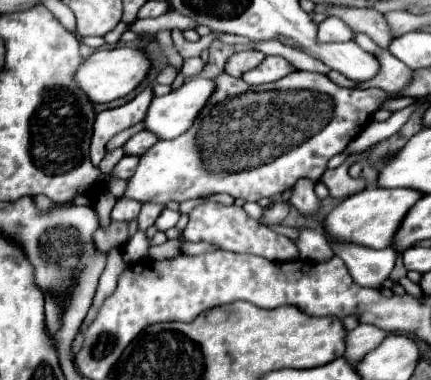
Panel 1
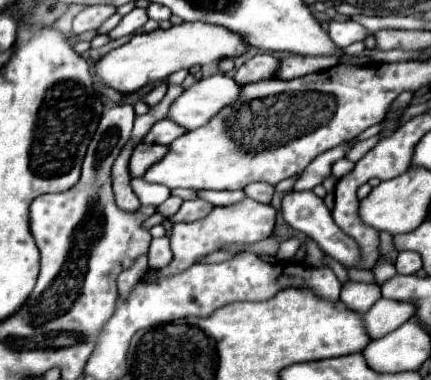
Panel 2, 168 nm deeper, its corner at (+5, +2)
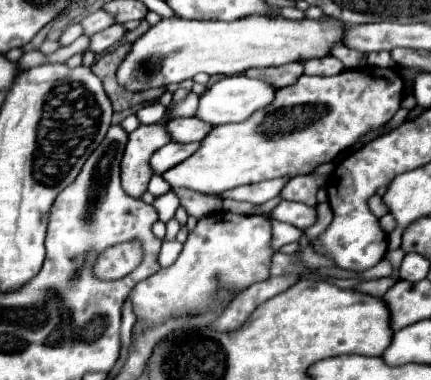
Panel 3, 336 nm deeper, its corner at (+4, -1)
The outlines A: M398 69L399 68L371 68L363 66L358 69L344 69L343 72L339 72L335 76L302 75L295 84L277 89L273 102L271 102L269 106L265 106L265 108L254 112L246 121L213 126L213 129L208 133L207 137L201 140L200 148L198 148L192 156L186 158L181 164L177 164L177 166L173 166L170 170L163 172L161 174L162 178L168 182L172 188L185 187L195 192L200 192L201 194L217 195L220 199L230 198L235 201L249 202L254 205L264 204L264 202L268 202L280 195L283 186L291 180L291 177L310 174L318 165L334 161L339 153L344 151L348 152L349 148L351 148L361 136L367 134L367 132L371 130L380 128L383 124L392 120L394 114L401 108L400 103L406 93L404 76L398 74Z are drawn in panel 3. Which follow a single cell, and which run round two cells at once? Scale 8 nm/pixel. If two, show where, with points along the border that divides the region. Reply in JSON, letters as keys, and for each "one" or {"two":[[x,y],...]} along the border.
{"A":{"two":[[290,177],[284,175],[255,183],[238,185],[231,189],[225,189],[217,195]]}}

